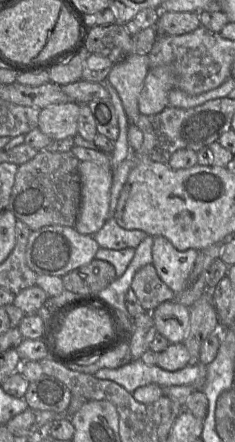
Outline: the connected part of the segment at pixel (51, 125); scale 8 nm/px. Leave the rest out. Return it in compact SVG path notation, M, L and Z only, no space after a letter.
M67 102L40 109L37 128L52 140L74 137L78 134L80 104Z

